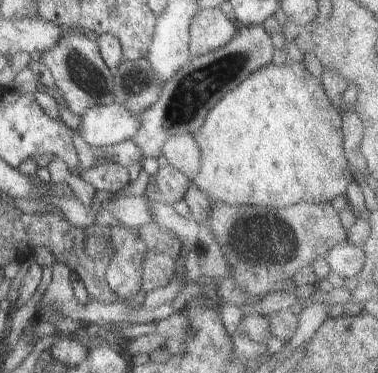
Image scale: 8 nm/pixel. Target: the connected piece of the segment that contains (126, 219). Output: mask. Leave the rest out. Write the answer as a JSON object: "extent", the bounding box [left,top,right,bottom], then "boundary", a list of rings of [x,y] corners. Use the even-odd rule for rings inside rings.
{"extent":[100,196,152,227],"boundary":[[[115,196],[115,199],[103,201],[100,209],[110,212],[122,226],[138,227],[152,222],[151,213],[148,209],[147,198],[142,196]]]}

